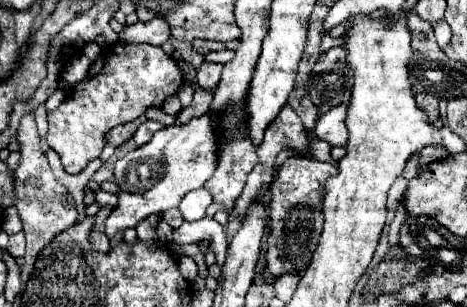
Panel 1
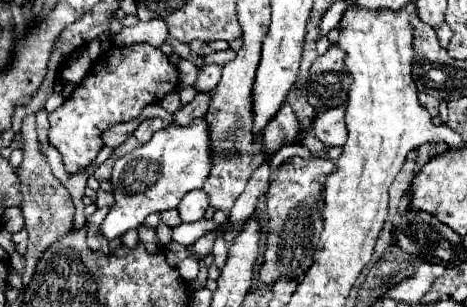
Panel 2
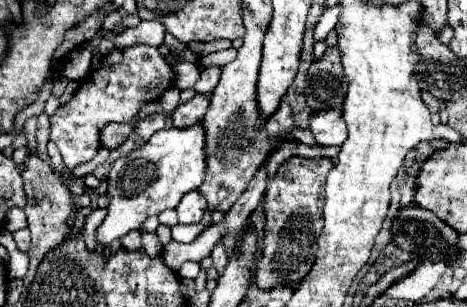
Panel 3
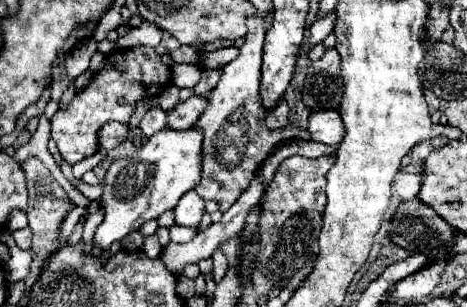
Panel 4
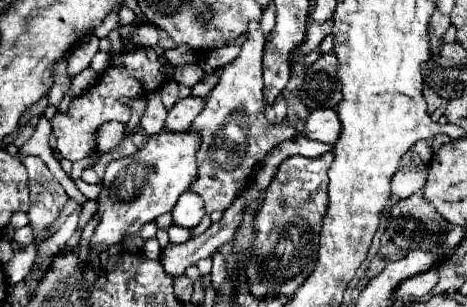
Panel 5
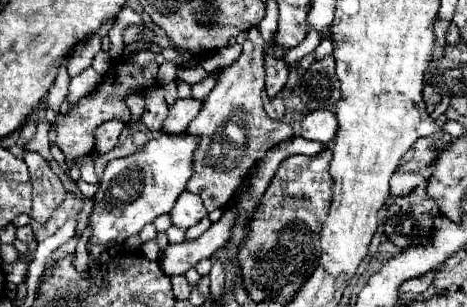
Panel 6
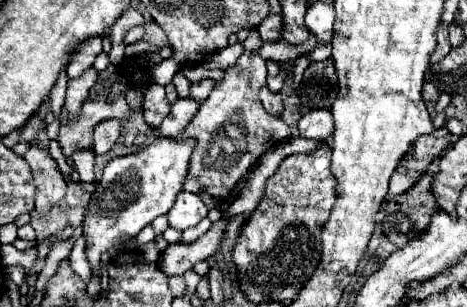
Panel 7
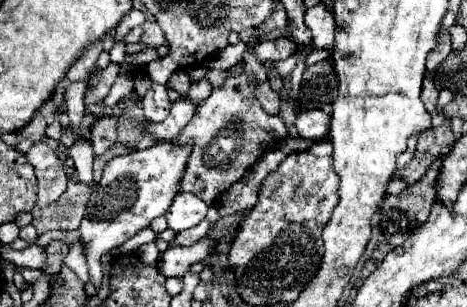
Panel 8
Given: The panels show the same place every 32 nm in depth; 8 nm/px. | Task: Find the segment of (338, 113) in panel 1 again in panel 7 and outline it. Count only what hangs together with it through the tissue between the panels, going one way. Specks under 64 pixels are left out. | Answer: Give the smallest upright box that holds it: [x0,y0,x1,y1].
[298,110,332,142]

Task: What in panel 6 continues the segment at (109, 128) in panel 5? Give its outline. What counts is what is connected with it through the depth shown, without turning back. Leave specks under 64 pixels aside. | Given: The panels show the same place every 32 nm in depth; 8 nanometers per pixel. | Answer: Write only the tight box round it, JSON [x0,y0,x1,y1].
[94,120,122,154]

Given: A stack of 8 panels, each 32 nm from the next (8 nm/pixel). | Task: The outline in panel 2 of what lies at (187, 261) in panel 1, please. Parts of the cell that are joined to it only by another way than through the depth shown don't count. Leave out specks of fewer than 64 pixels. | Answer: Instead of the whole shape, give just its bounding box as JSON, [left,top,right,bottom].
[178,260,198,281]

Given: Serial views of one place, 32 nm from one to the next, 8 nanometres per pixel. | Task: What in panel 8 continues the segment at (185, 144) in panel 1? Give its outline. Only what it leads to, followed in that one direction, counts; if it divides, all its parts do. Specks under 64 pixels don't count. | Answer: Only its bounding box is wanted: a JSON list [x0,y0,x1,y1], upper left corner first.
[80,142,190,288]

